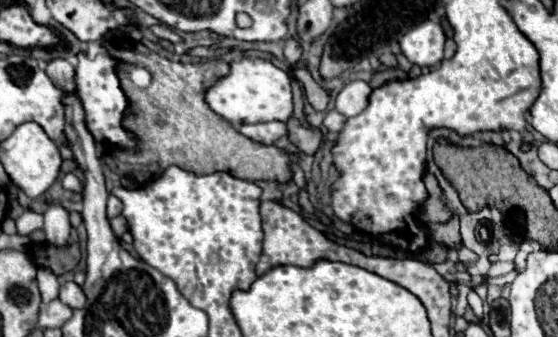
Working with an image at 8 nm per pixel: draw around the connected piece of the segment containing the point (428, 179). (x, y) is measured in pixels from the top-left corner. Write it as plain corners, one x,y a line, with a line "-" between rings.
426,174
424,176
424,184
426,184
426,190
428,190
428,200
424,204
424,210
420,212
420,220
424,220
426,224
432,224
432,222
448,222
454,212
452,208
448,206
446,198
444,198
444,192
442,188
438,186
438,180
434,174

